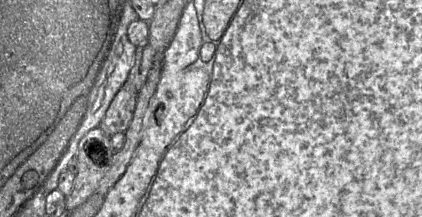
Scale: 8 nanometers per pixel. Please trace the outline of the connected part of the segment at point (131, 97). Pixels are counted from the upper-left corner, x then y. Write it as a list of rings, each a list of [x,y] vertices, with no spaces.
[[[127,82],[118,91],[99,125],[108,136],[127,130],[133,118],[138,92]]]

